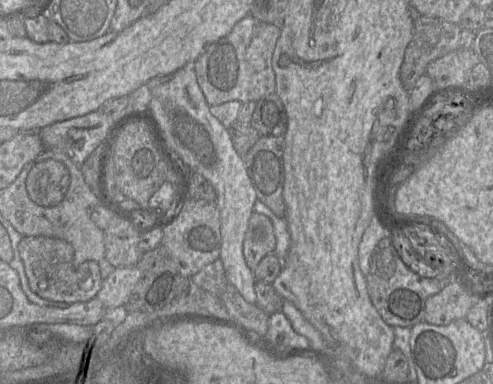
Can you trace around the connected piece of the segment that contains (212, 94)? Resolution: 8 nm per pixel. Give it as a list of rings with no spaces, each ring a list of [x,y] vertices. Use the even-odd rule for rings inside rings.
[[[251,15],[237,22],[232,30],[194,62],[197,82],[209,106],[237,100],[257,102],[276,90],[272,55],[280,36],[280,27],[257,20]]]

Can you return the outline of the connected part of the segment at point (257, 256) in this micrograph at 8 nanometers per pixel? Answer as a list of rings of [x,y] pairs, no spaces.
[[[253,211],[243,240],[243,255],[247,266],[254,271],[264,256],[274,252],[275,245],[271,220]]]

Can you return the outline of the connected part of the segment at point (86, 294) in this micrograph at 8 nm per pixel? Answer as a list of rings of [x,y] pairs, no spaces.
[[[23,236],[18,245],[18,252],[24,264],[29,287],[44,299],[69,304],[86,302],[95,298],[101,289],[103,278],[99,263],[86,260],[74,266],[74,248],[65,240],[45,236]]]

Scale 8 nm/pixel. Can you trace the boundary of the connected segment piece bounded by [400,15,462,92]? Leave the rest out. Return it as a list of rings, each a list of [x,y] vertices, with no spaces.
[[[420,15],[414,21],[413,36],[400,68],[405,90],[412,90],[418,78],[426,73],[430,62],[460,48],[461,30],[458,24],[438,17]]]

